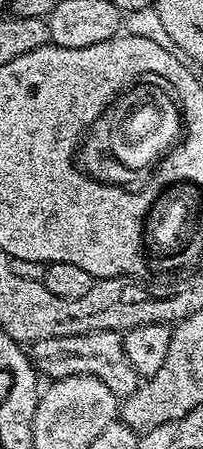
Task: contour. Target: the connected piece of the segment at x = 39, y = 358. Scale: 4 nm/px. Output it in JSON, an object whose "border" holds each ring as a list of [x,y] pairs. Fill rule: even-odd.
{"border":[[[90,332],[82,336],[70,336],[69,338],[51,338],[50,340],[38,340],[31,343],[30,357],[33,366],[45,379],[55,380],[58,378],[69,378],[70,376],[78,376],[79,374],[89,374],[95,378],[100,378],[102,384],[106,384],[106,388],[110,388],[110,392],[116,394],[117,399],[123,400],[140,387],[141,377],[134,372],[134,366],[130,364],[130,360],[126,360],[126,352],[124,351],[124,339],[121,332]]]}

